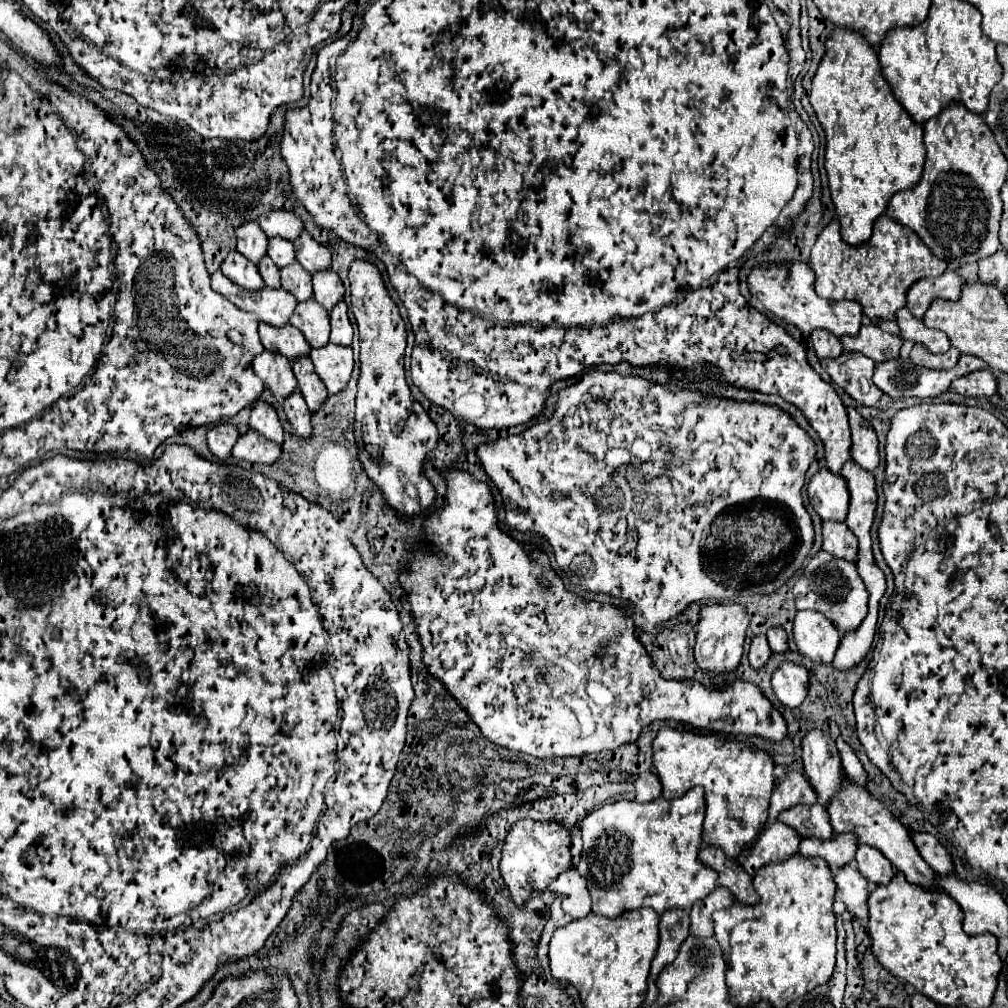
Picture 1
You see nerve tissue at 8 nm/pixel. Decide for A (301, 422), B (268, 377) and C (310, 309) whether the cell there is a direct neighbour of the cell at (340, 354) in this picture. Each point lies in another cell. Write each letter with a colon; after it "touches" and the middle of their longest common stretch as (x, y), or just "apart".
A: apart
B: apart
C: touches (320, 346)

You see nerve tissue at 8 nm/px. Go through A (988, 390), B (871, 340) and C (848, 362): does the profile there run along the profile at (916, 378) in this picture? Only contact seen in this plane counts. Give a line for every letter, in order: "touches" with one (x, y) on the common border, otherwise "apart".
A: touches (966, 374)
B: touches (889, 360)
C: touches (878, 388)

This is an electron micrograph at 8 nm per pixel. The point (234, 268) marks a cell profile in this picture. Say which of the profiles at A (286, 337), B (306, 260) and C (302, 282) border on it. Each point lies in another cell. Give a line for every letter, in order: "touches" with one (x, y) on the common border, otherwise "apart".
A: apart
B: apart
C: apart

